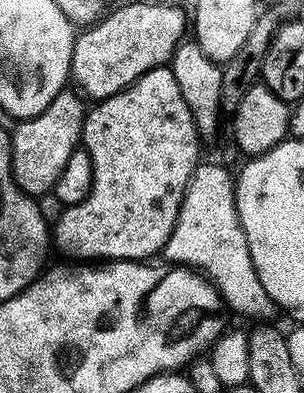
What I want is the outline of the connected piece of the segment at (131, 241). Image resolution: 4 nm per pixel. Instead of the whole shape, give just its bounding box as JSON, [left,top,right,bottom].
[54,67,202,263]

